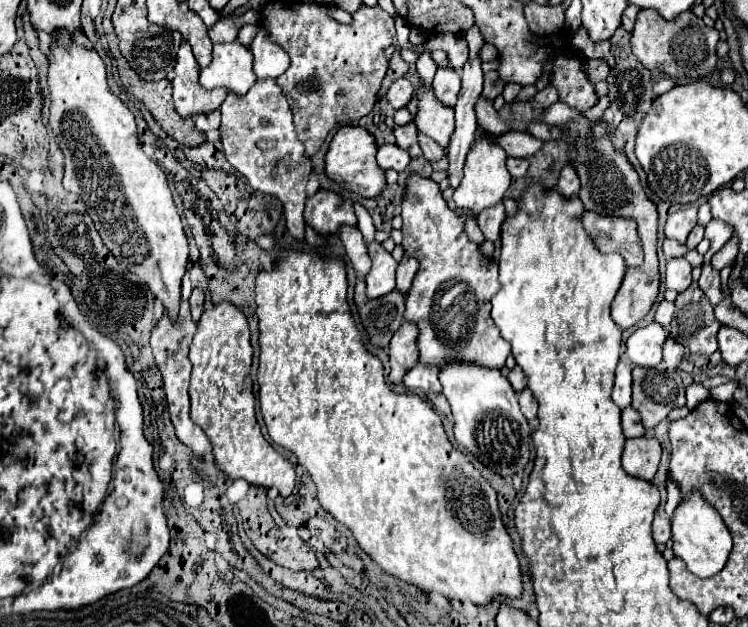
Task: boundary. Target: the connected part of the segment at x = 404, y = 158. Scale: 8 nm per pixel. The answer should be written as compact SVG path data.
M385 144L385 146L379 146L379 150L377 150L377 164L383 170L393 168L393 170L401 172L409 164L409 160L411 160L411 156L395 144Z

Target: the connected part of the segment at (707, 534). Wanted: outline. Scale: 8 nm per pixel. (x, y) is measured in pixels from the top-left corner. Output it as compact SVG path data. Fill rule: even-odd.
M699 492L683 498L679 508L675 510L675 518L671 522L673 532L673 552L687 564L687 570L699 578L711 578L723 570L731 552L731 534L723 524L721 516L711 508Z

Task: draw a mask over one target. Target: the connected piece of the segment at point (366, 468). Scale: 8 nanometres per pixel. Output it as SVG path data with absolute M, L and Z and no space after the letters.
M287 252L285 258L275 264L271 272L261 270L257 276L257 316L259 316L259 346L261 346L261 358L259 358L259 402L261 402L261 414L265 420L265 426L269 430L271 440L285 448L287 452L297 456L297 462L311 474L315 488L317 488L317 500L321 506L333 514L333 518L341 524L345 524L361 550L371 556L373 562L377 562L387 574L413 584L421 592L439 592L447 600L459 600L459 602L471 602L475 606L487 606L497 596L507 598L521 598L523 594L523 574L519 556L513 550L513 540L507 534L507 528L503 524L497 494L491 488L491 484L481 476L481 472L471 464L471 460L453 448L449 438L443 432L441 418L431 410L431 406L417 394L395 394L387 388L383 380L383 366L379 358L371 356L361 340L361 332L355 328L355 322L349 312L347 304L347 278L345 278L345 264L339 260L323 260L317 252Z

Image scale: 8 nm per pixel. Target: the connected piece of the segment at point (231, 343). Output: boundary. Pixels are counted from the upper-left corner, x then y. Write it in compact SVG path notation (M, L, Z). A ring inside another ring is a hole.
M223 302L205 310L191 342L191 420L205 430L213 444L213 456L229 478L243 478L253 486L277 488L287 498L295 484L295 470L279 452L265 442L255 418L255 396L251 380L253 348L249 344L249 324L243 312Z

